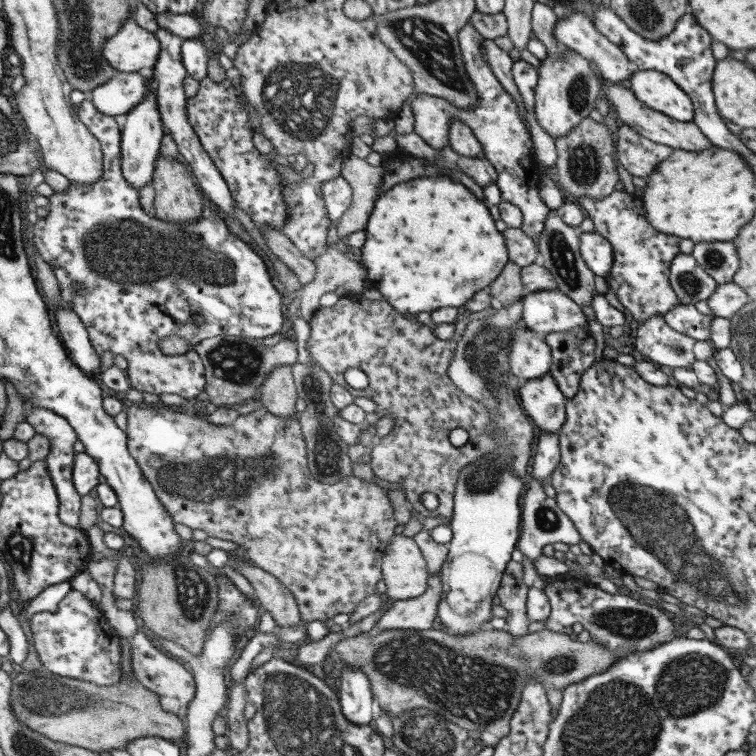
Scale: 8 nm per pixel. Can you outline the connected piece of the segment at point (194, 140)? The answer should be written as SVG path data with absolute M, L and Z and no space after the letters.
M158 28L154 35L159 41L160 47L159 56L157 56L155 65L151 70L155 82L155 100L162 128L172 136L179 154L183 156L183 160L191 168L191 174L193 174L193 178L195 178L202 196L205 196L209 202L216 205L225 215L233 216L235 214L235 211L233 211L234 202L228 186L220 176L217 167L211 162L208 154L202 149L197 135L194 133L186 117L186 96L182 89L182 80L186 78L187 74L180 58L181 38L162 28Z

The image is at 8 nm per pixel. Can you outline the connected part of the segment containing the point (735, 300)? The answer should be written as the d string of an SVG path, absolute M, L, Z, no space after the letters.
M733 281L717 285L715 290L706 298L706 303L712 312L712 316L728 320L748 301L749 298L743 292L743 289Z

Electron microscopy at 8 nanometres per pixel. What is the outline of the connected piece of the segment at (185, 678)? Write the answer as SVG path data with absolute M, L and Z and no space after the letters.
M135 633L129 640L132 674L145 689L157 695L160 707L172 712L183 721L186 720L187 705L195 693L195 684L191 672L176 658L164 654L143 633Z

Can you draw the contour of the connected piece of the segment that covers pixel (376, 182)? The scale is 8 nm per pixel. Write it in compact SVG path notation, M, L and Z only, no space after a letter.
M353 154L341 160L340 175L351 189L351 201L347 211L337 221L336 243L355 230L365 230L367 219L379 195L378 189L384 172L381 165L369 165L364 159Z

